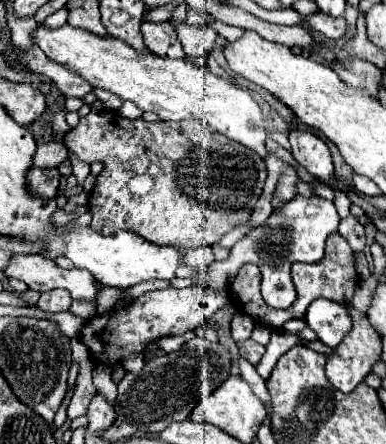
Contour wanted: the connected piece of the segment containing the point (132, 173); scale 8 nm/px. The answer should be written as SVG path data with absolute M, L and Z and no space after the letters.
M91 111L87 117L81 117L75 129L67 131L65 145L85 163L105 163L89 197L89 209L93 211L91 227L97 233L113 235L117 231L131 231L153 245L169 245L181 251L215 245L233 227L243 225L249 219L267 179L265 159L251 149L229 141L205 121L149 123L143 119L133 121L119 117L115 111Z

